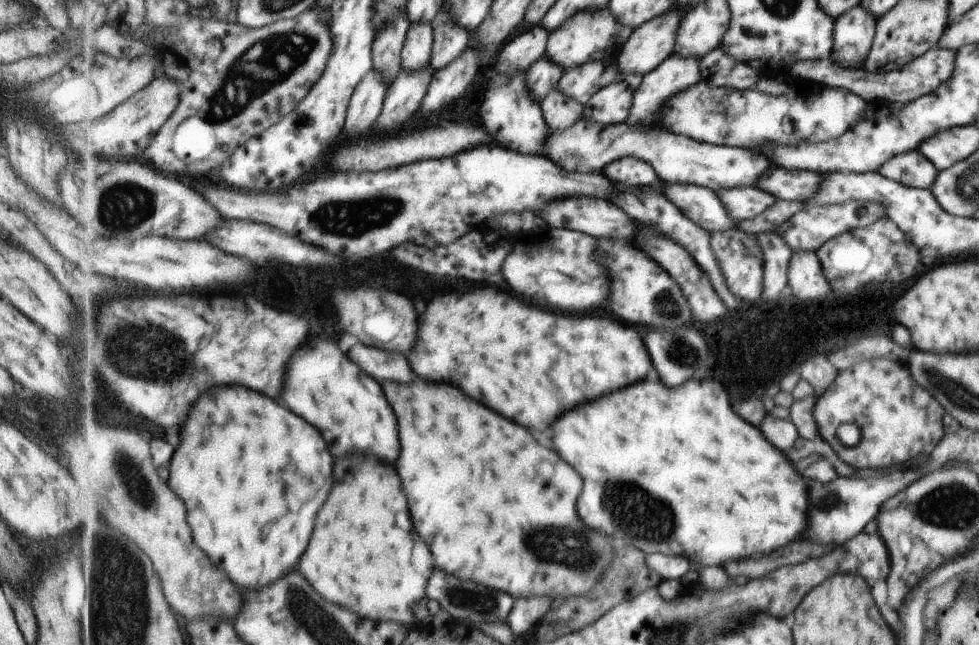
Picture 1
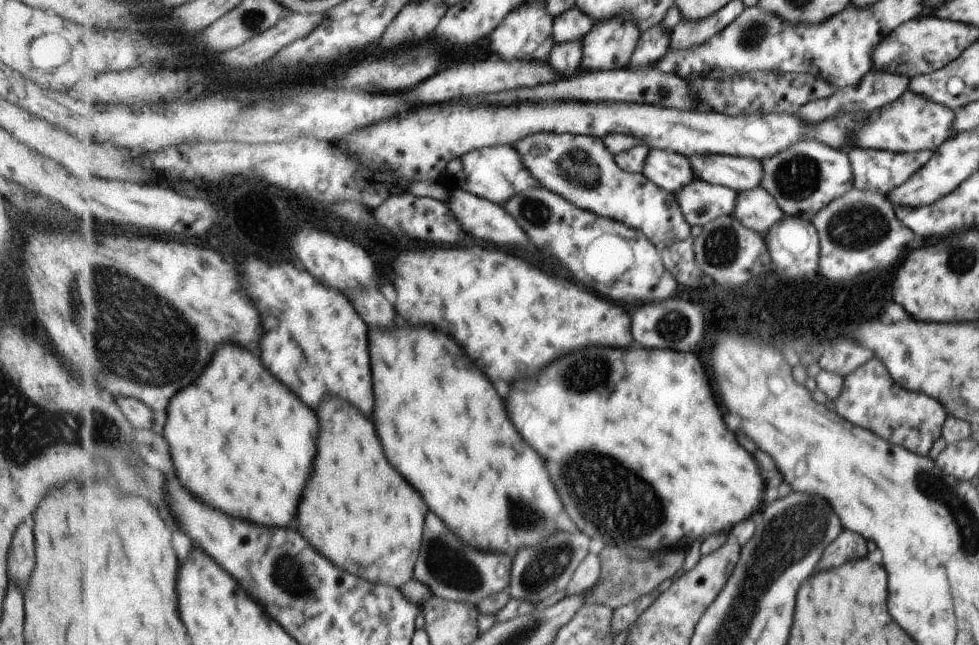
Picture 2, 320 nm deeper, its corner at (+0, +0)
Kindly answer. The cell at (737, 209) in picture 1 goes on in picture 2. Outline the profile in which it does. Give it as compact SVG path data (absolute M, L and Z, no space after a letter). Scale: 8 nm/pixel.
M696 179L675 196L689 224L704 227L716 218L733 215L741 194L729 187Z

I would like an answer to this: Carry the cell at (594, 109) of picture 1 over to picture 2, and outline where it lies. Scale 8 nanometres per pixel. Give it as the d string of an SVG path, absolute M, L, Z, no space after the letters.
M663 24L653 26L649 32L643 32L637 50L631 60L631 70L645 70L661 60L671 44L671 30L665 30Z

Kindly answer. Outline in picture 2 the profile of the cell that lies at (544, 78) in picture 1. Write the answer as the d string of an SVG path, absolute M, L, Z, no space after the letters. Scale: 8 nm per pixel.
M577 5L560 14L555 20L555 38L559 44L577 39L583 39L595 26L596 20Z

